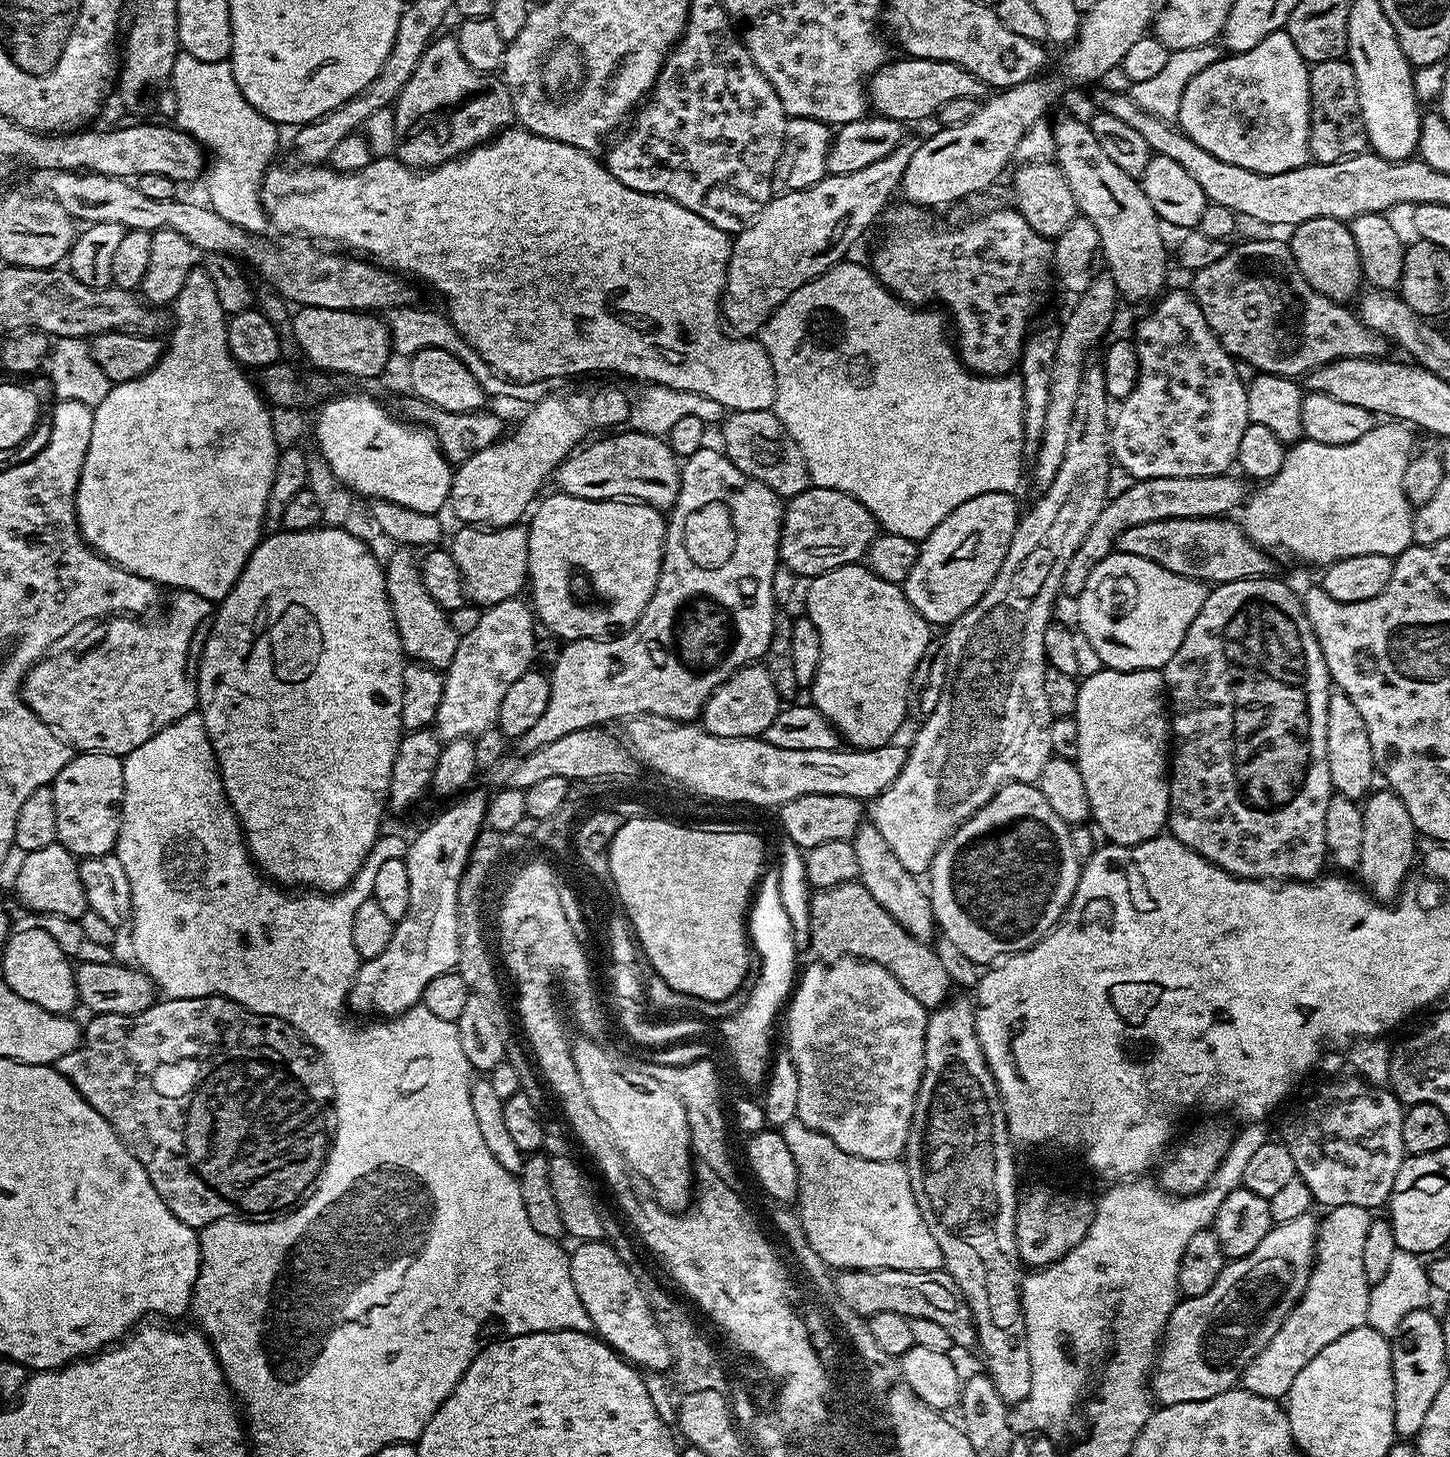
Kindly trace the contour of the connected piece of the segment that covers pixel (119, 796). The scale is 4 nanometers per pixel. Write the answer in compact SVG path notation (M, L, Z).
M82 752L73 755L66 766L56 775L51 785L54 794L54 810L58 814L56 839L62 847L77 858L106 856L115 849L120 833L120 805L124 803L124 762L121 757L97 752Z

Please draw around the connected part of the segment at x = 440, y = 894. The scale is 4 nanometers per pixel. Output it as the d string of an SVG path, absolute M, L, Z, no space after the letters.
M474 792L470 796L465 795L458 804L452 805L441 814L437 820L432 821L426 825L420 833L417 834L406 848L406 855L403 857L406 870L410 874L410 910L406 910L406 918L395 921L396 929L394 930L394 938L390 938L390 946L386 946L386 950L382 950L382 954L378 954L378 958L373 960L365 960L361 963L360 968L356 972L356 978L352 983L352 988L348 992L348 1004L356 1012L368 1012L373 1008L376 1012L381 1012L379 1015L384 1018L391 1018L394 1016L400 1016L403 1012L408 1012L412 1008L417 1007L424 999L424 991L426 985L431 982L432 979L438 978L438 974L446 974L453 971L458 965L458 954L460 953L460 943L458 942L458 886L460 880L464 876L468 864L472 858L472 850L476 847L480 833L486 824L486 796L483 796L480 792Z

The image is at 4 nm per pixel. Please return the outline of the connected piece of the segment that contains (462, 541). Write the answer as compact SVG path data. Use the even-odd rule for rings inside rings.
M460 526L457 527L456 537L452 540L452 545L450 545L450 551L454 562L458 566L460 571L460 579L464 583L464 594L465 597L473 605L479 605L481 609L493 608L498 602L506 602L507 600L515 600L521 595L520 591L525 591L526 585L529 583L528 579L528 530L524 526L513 526L511 528L487 528L484 526Z

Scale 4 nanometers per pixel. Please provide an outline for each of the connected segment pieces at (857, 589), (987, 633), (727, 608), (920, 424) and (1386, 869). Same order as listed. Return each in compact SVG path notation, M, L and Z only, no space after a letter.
M863 563L823 572L821 576L811 577L809 584L812 585L808 588L806 615L820 635L820 665L816 683L810 689L811 703L843 739L845 736L852 743L849 745L853 749L881 748L895 737L892 735L908 716L908 688L918 662L930 647L930 625L910 606L901 585L878 578Z
M1089 363L1082 374L1082 383L1078 386L1078 398L1074 405L1074 422L1070 425L1070 443L1066 445L1066 458L1062 458L1062 466L1058 469L1054 482L1050 482L1050 486L1039 493L1040 501L1025 516L1023 513L1019 517L1014 530L1014 538L1010 542L1010 550L1006 554L1006 558L1002 562L994 582L986 590L986 594L974 607L966 610L966 614L962 614L947 629L948 684L944 688L942 698L938 702L938 706L934 706L934 714L927 716L921 723L924 725L917 730L916 737L913 738L912 744L910 743L908 760L904 763L902 771L900 771L900 777L887 790L875 797L874 803L871 805L871 807L873 806L873 808L870 808L871 823L876 825L878 834L882 834L882 838L886 838L886 842L890 845L890 850L898 858L898 862L902 862L902 866L906 866L906 870L910 870L913 874L927 873L931 869L932 859L938 854L940 847L975 812L986 807L1004 785L1036 784L1040 779L1042 770L1046 766L1046 762L1052 759L1054 755L1052 743L1050 742L1050 730L1052 729L1054 718L1050 714L1050 706L1046 706L1046 690L1042 686L1044 669L1046 667L1046 661L1044 661L1044 639L1048 636L1048 623L1052 620L1052 607L1055 606L1056 595L1059 594L1060 587L1064 584L1064 575L1067 574L1068 567L1071 566L1072 559L1076 556L1076 551L1083 544L1086 544L1090 534L1090 526L1094 526L1094 522L1098 522L1098 514L1102 514L1104 505L1110 499L1108 475L1111 474L1112 468L1114 469L1114 461L1110 455L1110 408L1108 412L1108 407L1110 407L1110 401L1106 394L1106 378L1104 377L1103 367L1099 363Z
M711 446L699 448L693 456L683 461L680 469L680 493L675 508L671 509L670 519L664 533L664 561L660 564L660 577L656 583L654 594L638 622L627 632L615 638L603 640L574 640L563 645L564 649L556 656L556 665L550 671L550 702L546 710L526 734L518 738L520 752L527 754L546 746L550 742L558 742L558 738L566 738L566 734L574 734L574 730L586 730L597 726L608 726L611 720L620 720L623 716L640 716L636 718L655 718L661 722L692 722L704 711L704 703L722 687L740 668L755 664L768 651L772 618L778 611L778 605L772 596L772 579L774 570L780 559L780 523L784 520L785 505L776 492L770 490L762 482L742 476L738 466L728 461L723 451L716 452Z
M841 262L835 264L833 268L816 276L806 286L802 286L794 292L794 294L786 300L768 323L762 329L762 343L766 354L770 358L770 362L774 366L774 378L776 379L776 403L774 411L776 416L782 422L782 426L790 434L792 441L798 446L798 450L802 450L802 458L806 458L806 466L808 467L808 479L815 487L829 488L830 490L838 490L845 492L846 495L854 497L858 502L862 502L862 506L866 506L866 510L872 512L872 516L876 519L877 525L884 532L893 532L894 534L902 534L902 538L910 538L914 541L925 540L934 530L934 526L938 526L938 522L942 522L951 512L958 506L962 506L962 502L966 502L970 498L978 498L978 494L990 494L991 492L1010 492L1015 493L1016 487L1020 484L1020 471L1025 471L1026 457L1024 454L1024 399L1022 398L1022 382L1019 375L1009 374L1006 376L978 376L974 372L969 372L964 367L964 363L960 361L960 357L953 345L944 341L944 324L946 328L946 320L940 316L935 316L935 311L932 310L904 310L900 316L900 333L897 334L896 340L900 343L900 349L895 352L892 348L884 348L884 343L887 342L888 336L882 329L887 326L892 320L892 304L894 305L893 297L890 295L887 288L876 279L875 275L867 267L864 268L860 264L848 264L849 262Z
M1391 790L1373 791L1362 807L1362 858L1359 883L1377 901L1395 901L1403 883L1413 871L1412 859L1416 856L1418 833L1404 803Z

